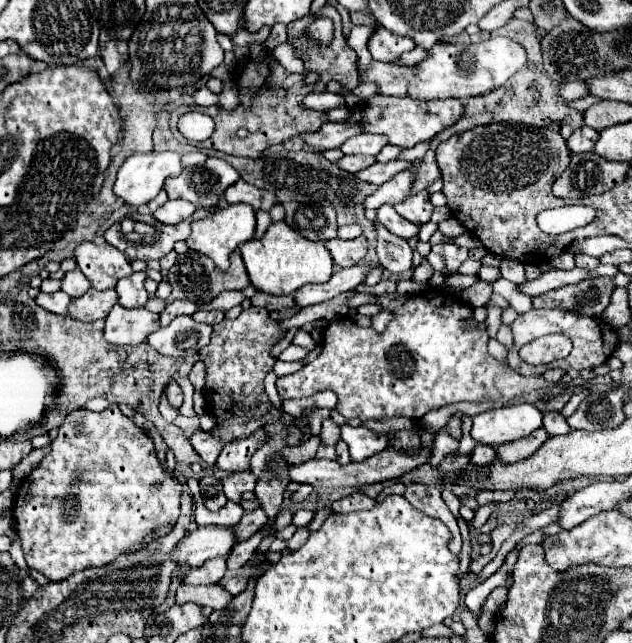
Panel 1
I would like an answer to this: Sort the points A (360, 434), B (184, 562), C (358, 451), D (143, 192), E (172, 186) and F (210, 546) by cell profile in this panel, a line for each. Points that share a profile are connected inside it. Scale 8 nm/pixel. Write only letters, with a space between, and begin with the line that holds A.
A C
B F
D
E

